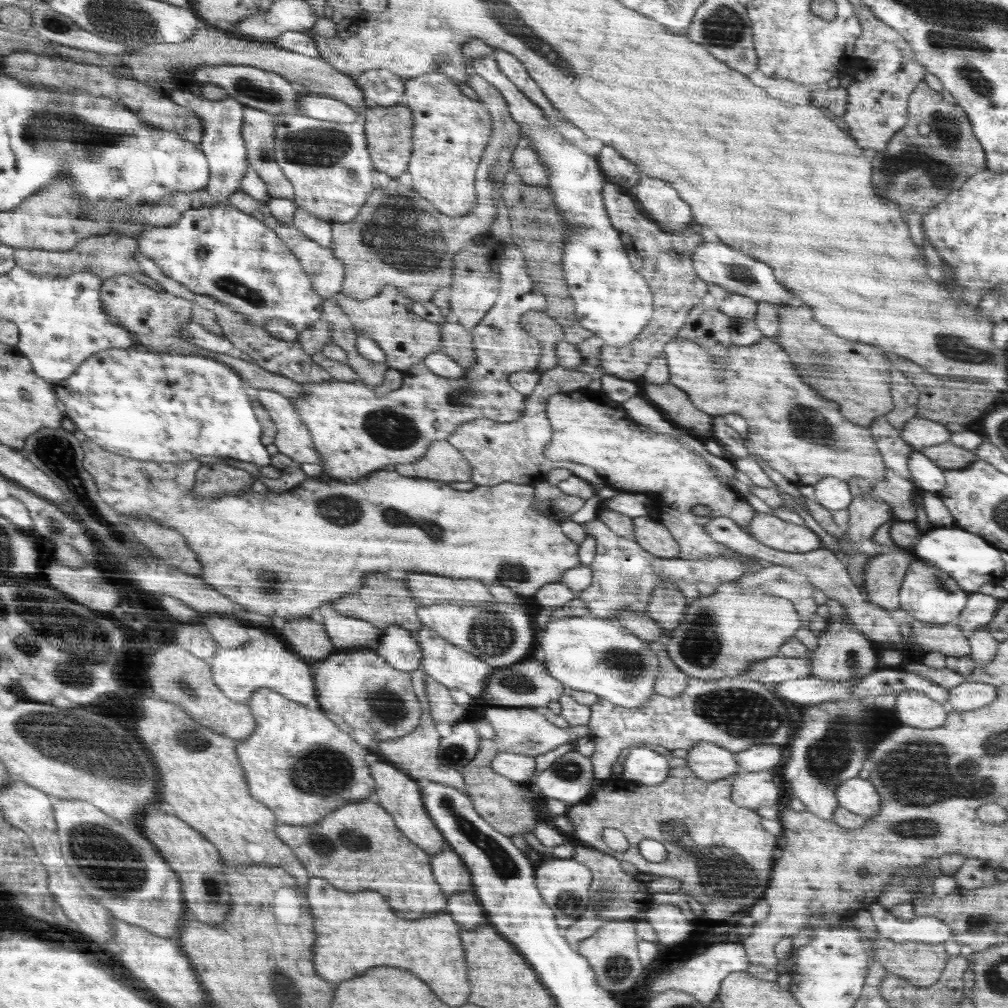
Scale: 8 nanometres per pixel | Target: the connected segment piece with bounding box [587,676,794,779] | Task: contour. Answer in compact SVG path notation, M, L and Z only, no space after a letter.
M744 676L710 680L691 677L685 691L672 698L657 693L647 704L640 705L638 709L624 708L616 706L610 701L598 699L597 703L592 704L590 710L592 710L592 718L589 718L587 724L588 737L594 742L595 750L589 758L594 764L594 773L597 779L610 778L620 752L624 748L636 748L635 746L638 746L640 742L658 744L658 746L664 746L671 751L676 748L688 750L691 746L704 741L728 749L733 753L750 749L755 744L786 744L794 736L794 724L790 722L786 706L772 692L766 690L764 683L760 684L760 682L746 679Z

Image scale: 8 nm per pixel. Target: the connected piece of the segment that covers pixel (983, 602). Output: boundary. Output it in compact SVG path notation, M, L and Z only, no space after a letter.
M973 592L967 601L967 607L961 613L956 624L969 635L976 627L986 626L996 611L1002 600L992 595Z

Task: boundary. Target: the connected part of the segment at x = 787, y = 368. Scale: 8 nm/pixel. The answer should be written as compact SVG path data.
M762 336L754 345L728 347L726 365L719 364L712 353L700 347L700 344L684 339L674 338L668 342L664 346L663 356L671 370L670 382L674 386L686 391L692 403L708 414L738 414L744 417L749 428L747 439L743 440L747 454L764 459L770 468L797 486L814 486L822 478L828 477L846 483L862 478L873 486L876 482L884 482L887 477L887 466L875 439L871 437L871 431L847 420L836 402L823 398L814 387L804 382L784 347L770 338Z

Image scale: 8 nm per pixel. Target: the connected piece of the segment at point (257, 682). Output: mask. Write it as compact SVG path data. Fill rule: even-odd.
M266 636L264 640L248 639L238 650L220 649L212 658L211 665L215 671L215 681L230 697L247 704L255 690L270 689L283 694L294 702L310 705L317 692L314 692L312 674L306 662L302 662L296 654L288 652L278 636Z

